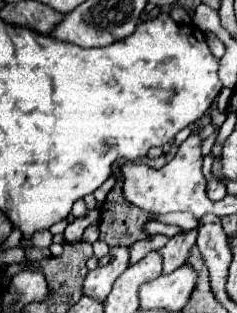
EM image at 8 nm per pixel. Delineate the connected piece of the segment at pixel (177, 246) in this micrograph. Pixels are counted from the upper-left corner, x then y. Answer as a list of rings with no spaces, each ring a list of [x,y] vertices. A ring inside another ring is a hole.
[[[190,229],[190,231],[182,231],[178,235],[174,235],[162,249],[160,255],[164,259],[164,273],[174,271],[176,267],[180,267],[182,263],[186,263],[190,249],[196,245],[196,235],[198,229]]]

